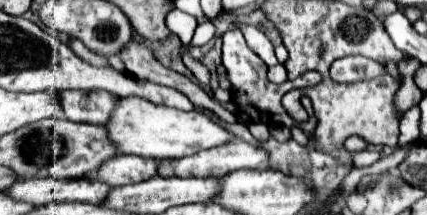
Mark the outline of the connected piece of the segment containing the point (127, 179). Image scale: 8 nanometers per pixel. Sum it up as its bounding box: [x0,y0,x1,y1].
[97,155,159,187]

